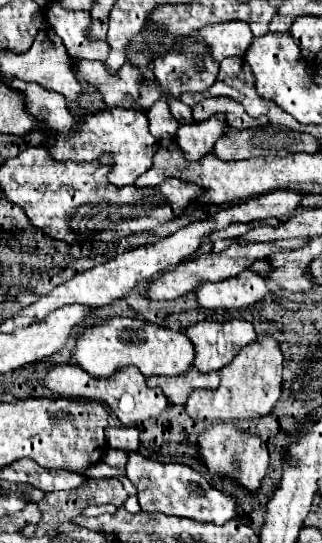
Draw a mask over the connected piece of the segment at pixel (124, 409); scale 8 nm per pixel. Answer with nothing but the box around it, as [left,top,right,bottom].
[44,365,170,427]

